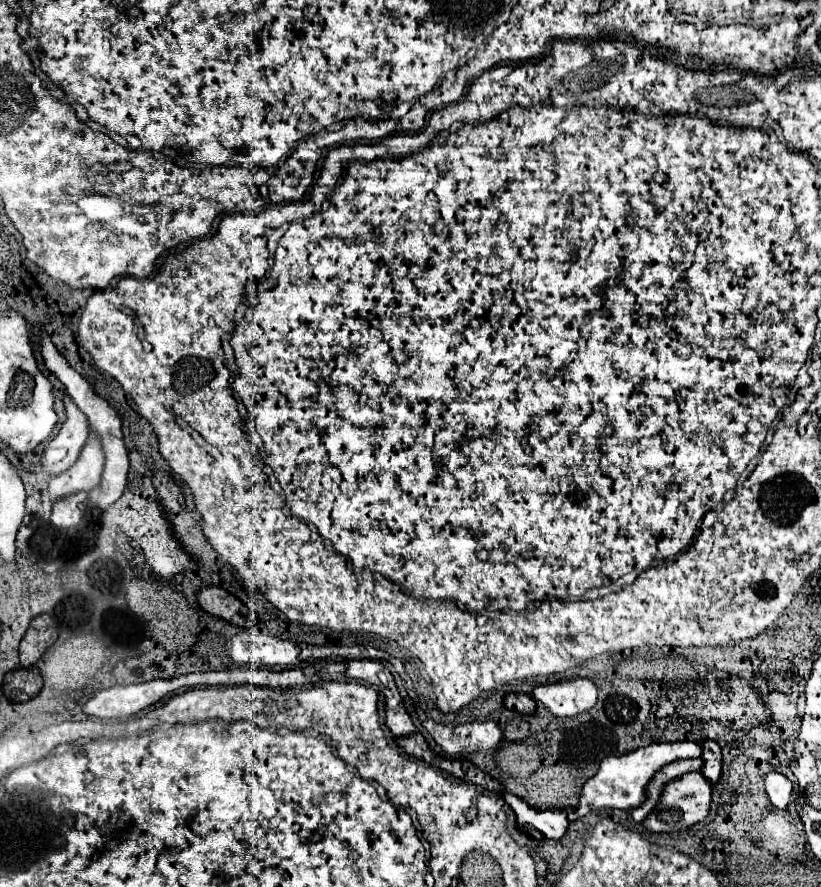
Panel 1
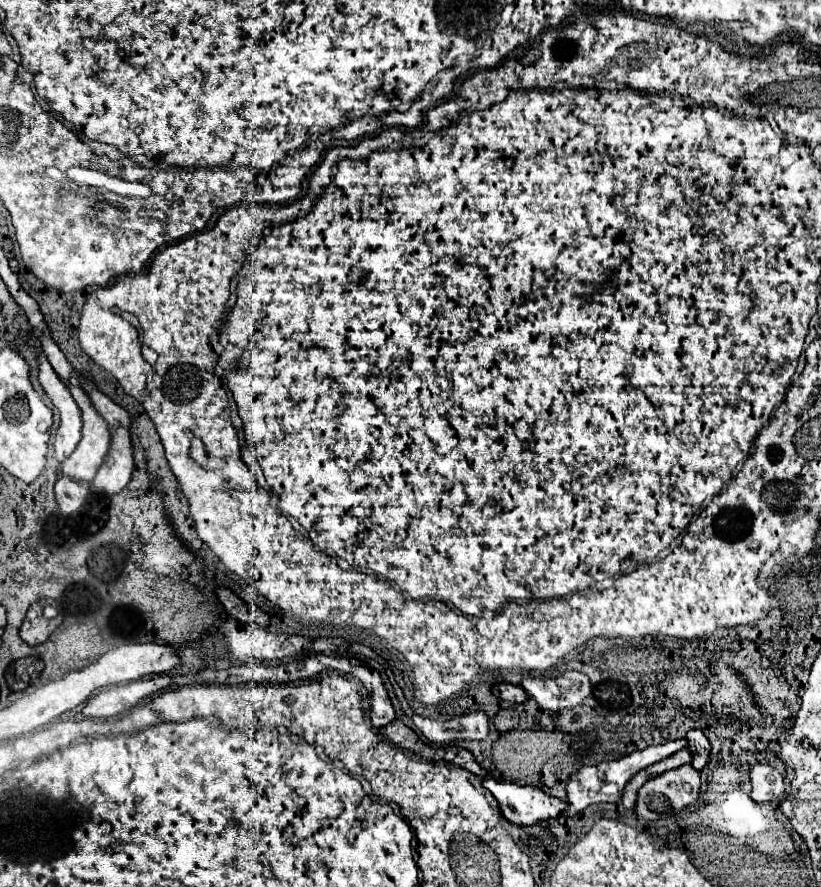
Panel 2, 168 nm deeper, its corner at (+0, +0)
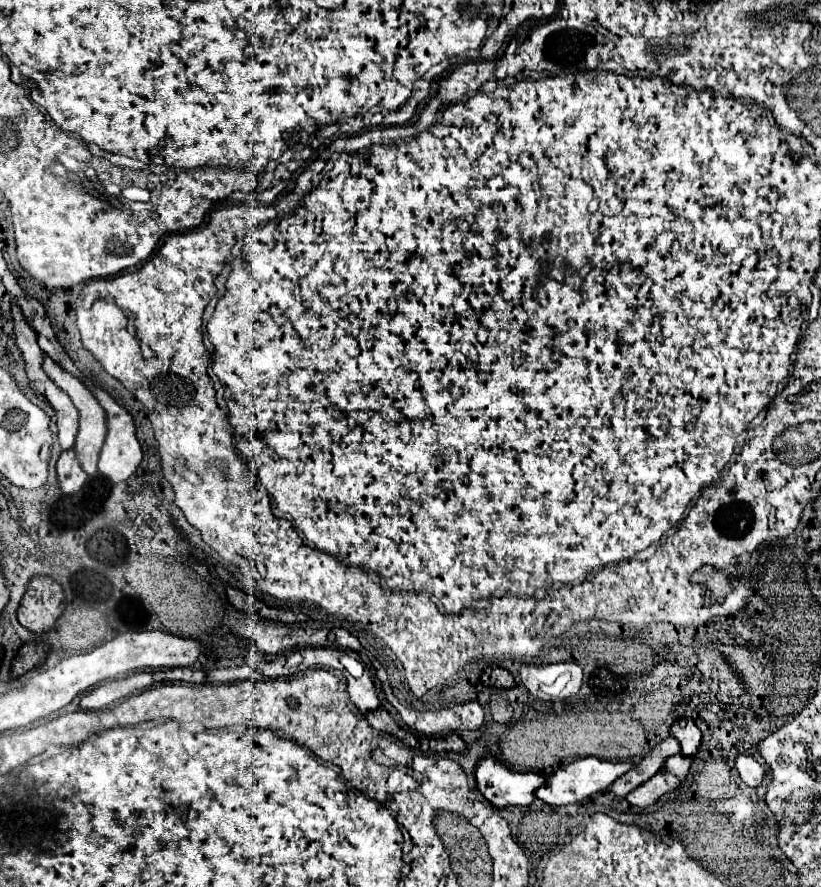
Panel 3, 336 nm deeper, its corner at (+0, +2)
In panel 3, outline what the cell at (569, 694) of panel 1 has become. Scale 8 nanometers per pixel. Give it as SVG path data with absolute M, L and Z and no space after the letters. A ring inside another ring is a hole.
M573 661L553 663L545 667L521 665L519 675L529 693L543 701L559 701L577 695L583 679L581 667Z

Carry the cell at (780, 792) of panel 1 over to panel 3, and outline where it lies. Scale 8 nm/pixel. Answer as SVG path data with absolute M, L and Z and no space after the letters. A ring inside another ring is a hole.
M739 755L737 761L735 761L735 767L737 767L741 779L743 779L751 789L757 789L757 787L763 785L765 771L763 771L763 767L755 761L755 757L751 757L751 755Z

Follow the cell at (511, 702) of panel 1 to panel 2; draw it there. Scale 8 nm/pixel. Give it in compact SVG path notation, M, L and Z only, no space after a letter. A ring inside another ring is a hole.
M497 683L497 689L499 689L499 697L505 699L505 701L509 701L509 703L523 703L527 699L525 689L521 689L519 685Z

